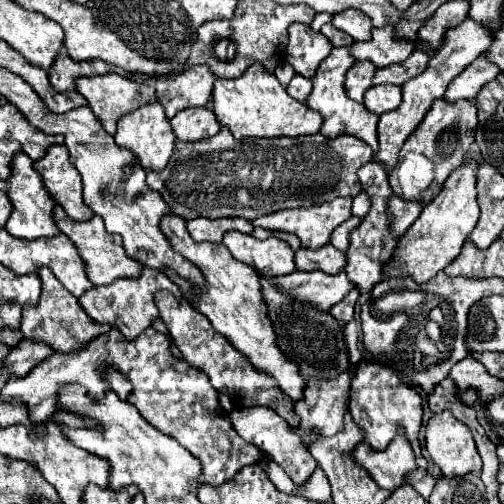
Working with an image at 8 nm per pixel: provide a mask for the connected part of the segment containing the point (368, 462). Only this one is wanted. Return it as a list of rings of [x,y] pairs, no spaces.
[[[397,435],[397,439],[393,439],[385,451],[373,451],[367,443],[359,443],[351,455],[355,463],[373,477],[375,483],[389,491],[403,485],[403,477],[417,467],[413,449],[401,435]]]

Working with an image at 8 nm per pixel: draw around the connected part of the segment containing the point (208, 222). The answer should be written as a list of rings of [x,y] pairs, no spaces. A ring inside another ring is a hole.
[[[191,219],[187,221],[187,231],[195,241],[221,243],[227,231],[251,233],[253,225],[245,219]]]

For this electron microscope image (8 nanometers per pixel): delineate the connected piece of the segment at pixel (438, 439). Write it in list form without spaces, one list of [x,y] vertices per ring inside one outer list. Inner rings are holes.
[[[443,411],[439,415],[433,415],[425,427],[425,447],[431,455],[431,459],[441,467],[441,473],[445,477],[465,475],[469,471],[481,473],[481,457],[477,453],[473,435],[467,425],[463,425],[459,419],[455,419],[449,411]]]

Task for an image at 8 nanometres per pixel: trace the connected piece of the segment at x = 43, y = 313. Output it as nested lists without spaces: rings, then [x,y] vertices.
[[[41,267],[39,269],[39,277],[43,283],[43,291],[41,291],[41,299],[37,303],[37,307],[25,307],[23,311],[23,319],[21,319],[21,333],[23,339],[29,341],[37,341],[37,343],[47,343],[53,351],[57,353],[73,353],[73,351],[81,351],[83,347],[87,347],[95,337],[99,337],[101,333],[107,333],[111,327],[109,325],[99,325],[95,323],[85,311],[83,307],[79,307],[79,299],[73,297],[59,281],[57,277],[47,269]]]

